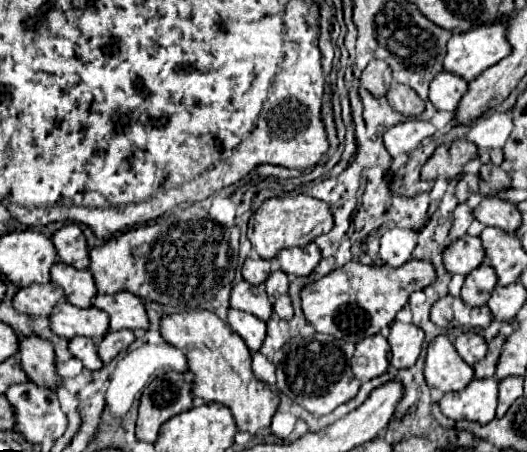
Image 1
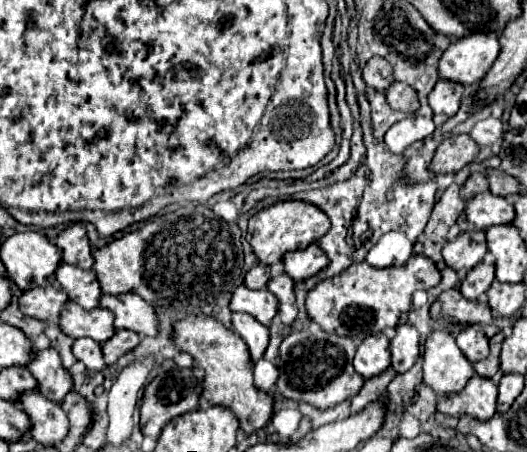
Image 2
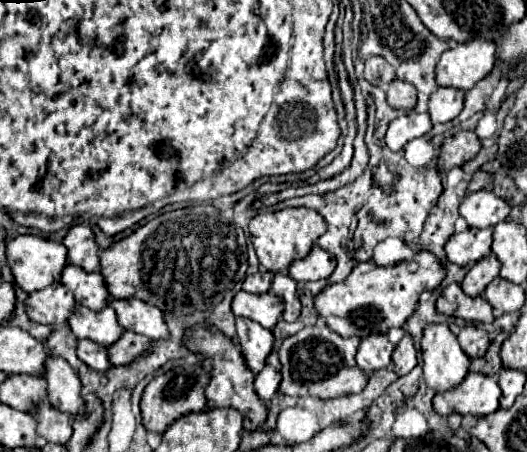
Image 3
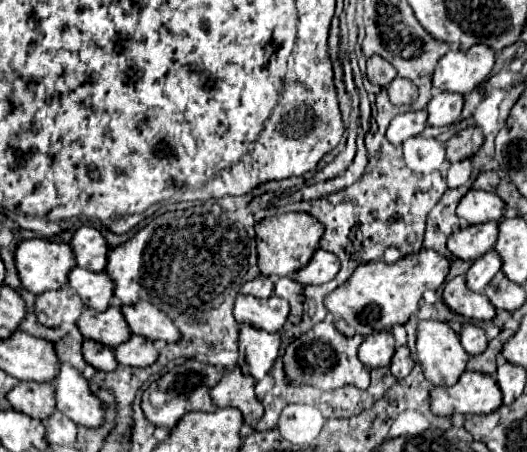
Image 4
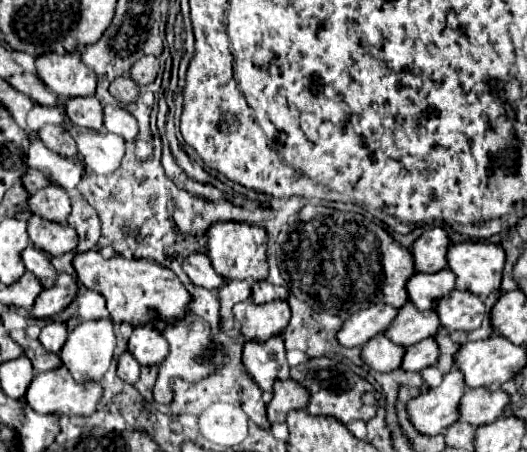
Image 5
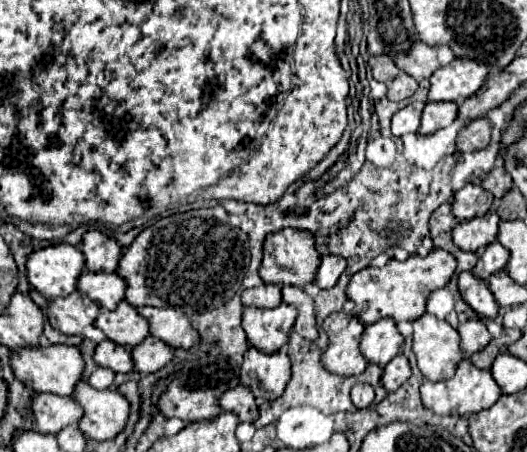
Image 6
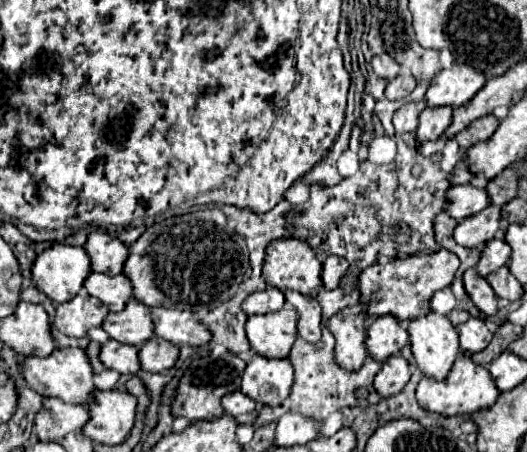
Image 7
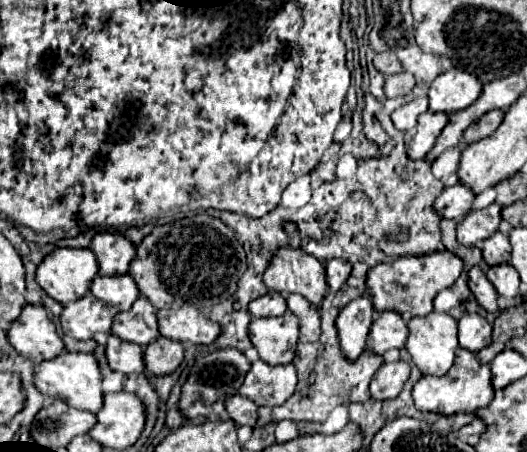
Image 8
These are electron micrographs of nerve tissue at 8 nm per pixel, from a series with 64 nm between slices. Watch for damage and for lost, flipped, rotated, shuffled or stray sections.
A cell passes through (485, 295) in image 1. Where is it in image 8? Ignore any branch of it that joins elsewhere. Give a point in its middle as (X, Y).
(496, 251)

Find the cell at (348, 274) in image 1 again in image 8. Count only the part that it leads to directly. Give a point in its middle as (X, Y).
(409, 285)

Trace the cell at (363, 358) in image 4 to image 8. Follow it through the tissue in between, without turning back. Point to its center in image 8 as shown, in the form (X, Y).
(390, 331)

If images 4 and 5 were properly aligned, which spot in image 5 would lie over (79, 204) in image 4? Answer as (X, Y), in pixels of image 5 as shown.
(447, 204)

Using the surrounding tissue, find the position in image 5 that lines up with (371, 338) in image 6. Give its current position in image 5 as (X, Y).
(155, 338)

